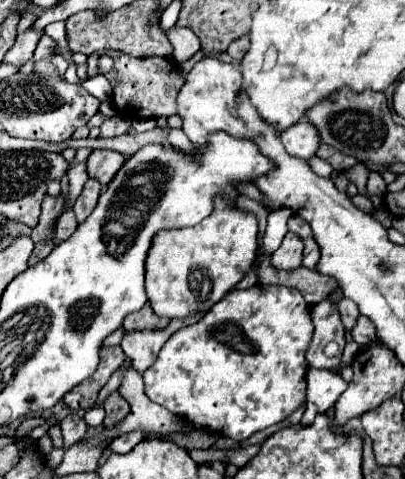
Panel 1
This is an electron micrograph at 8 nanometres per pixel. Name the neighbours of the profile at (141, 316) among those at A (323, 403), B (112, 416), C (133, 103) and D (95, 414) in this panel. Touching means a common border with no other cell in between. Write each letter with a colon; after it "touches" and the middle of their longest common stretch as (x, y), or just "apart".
A: apart
B: apart
C: apart
D: apart

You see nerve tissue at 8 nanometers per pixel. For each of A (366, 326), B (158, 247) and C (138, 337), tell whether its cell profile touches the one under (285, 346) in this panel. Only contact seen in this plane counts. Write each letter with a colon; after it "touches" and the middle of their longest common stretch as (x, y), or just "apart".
A: apart
B: touches (216, 302)
C: touches (166, 341)

